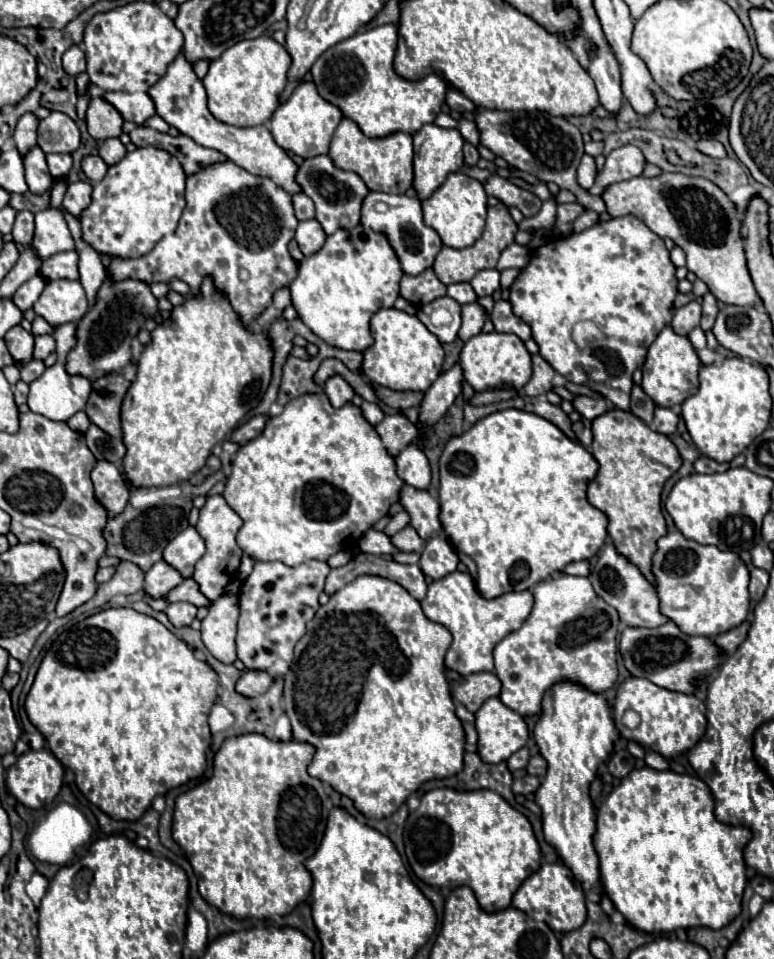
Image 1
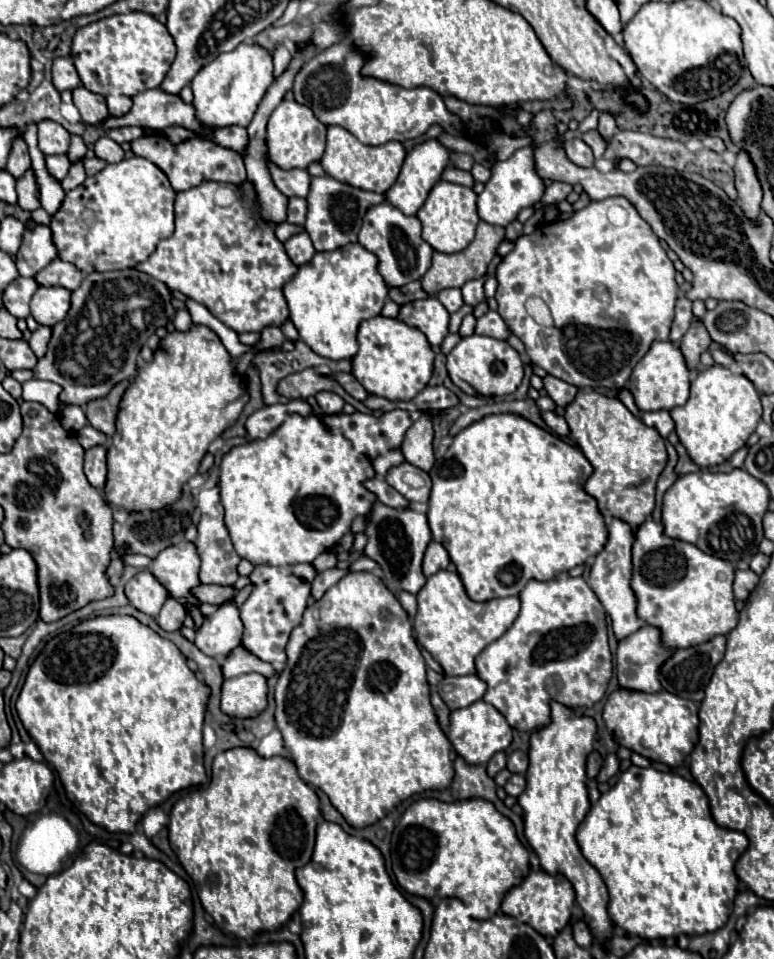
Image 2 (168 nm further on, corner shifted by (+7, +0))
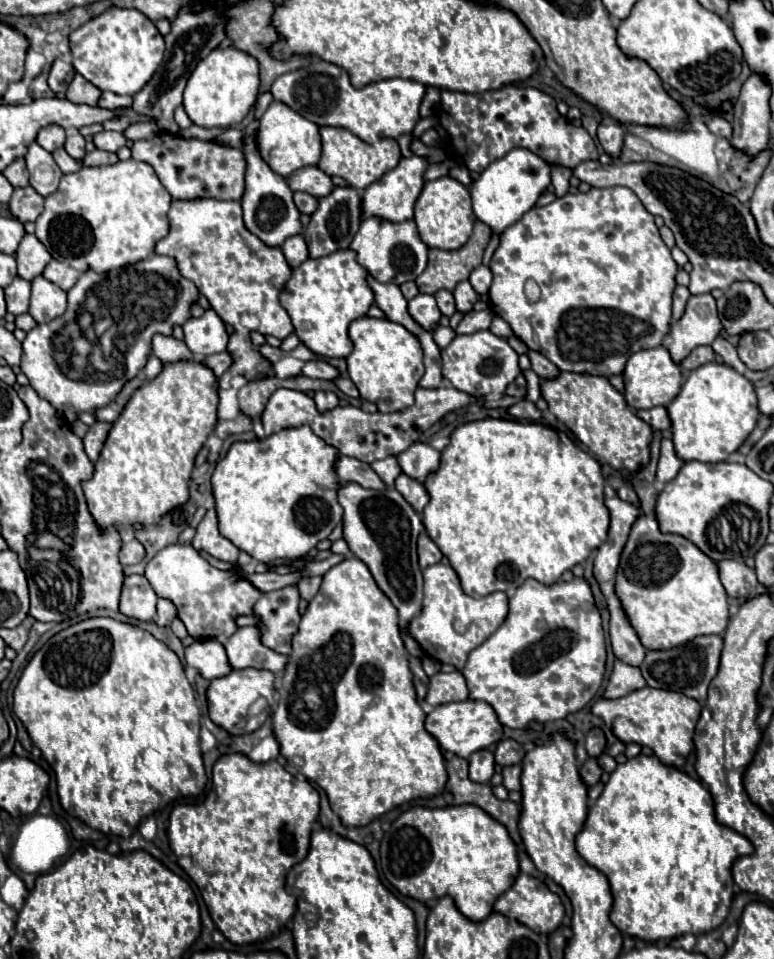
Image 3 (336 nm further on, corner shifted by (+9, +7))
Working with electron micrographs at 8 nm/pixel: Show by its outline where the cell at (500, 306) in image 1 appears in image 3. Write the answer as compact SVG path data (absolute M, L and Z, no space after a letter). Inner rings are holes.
M484 309L484 311L470 311L464 315L464 319L460 321L460 325L456 327L456 333L458 335L464 335L464 333L476 333L476 331L482 331L482 329L488 329L490 323L492 323L492 311L490 309Z

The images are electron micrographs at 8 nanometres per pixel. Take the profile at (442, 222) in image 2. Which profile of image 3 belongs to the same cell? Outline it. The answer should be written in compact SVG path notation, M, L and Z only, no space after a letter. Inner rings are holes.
M440 177L434 181L426 181L414 205L414 221L418 225L418 233L422 241L428 247L446 249L446 251L462 247L472 235L472 225L476 221L472 205L470 205L468 187L464 187L460 181L452 177Z

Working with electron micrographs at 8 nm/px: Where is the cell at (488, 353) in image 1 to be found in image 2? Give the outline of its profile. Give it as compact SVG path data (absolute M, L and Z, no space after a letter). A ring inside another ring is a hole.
M478 334L466 336L456 344L456 348L448 354L446 368L450 380L462 392L470 396L484 396L484 398L512 394L520 386L524 376L524 364L520 360L520 354L506 340L496 340Z

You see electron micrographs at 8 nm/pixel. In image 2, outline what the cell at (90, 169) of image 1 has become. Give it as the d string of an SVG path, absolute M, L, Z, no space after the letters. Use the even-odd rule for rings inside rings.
M86 158L84 160L84 168L86 168L86 174L88 176L94 176L94 174L98 174L102 168L106 168L108 166L108 162L104 162L104 160L100 160L100 158Z

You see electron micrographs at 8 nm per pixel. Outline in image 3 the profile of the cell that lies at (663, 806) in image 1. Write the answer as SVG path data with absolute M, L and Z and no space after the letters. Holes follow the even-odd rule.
M646 755L632 757L610 773L602 795L590 807L582 831L576 835L576 849L610 881L614 895L612 923L622 933L646 941L672 939L684 933L698 935L722 925L734 895L732 863L736 857L754 853L744 835L716 823L712 795L700 781Z

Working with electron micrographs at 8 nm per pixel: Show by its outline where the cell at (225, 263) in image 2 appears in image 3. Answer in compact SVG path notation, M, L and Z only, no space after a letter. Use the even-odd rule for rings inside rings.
M176 199L172 201L170 213L170 233L160 239L154 247L156 255L168 255L176 259L178 271L182 277L190 279L198 291L208 299L212 309L234 327L230 335L228 351L234 357L234 365L218 379L220 389L230 387L232 375L240 373L248 381L254 381L264 375L274 375L270 363L262 359L259 351L250 345L248 329L242 327L240 315L252 313L260 319L258 331L274 335L278 339L288 337L294 327L286 309L280 305L278 295L282 285L292 275L292 269L280 247L270 247L260 241L252 231L246 229L242 221L240 201L222 201L222 199Z

